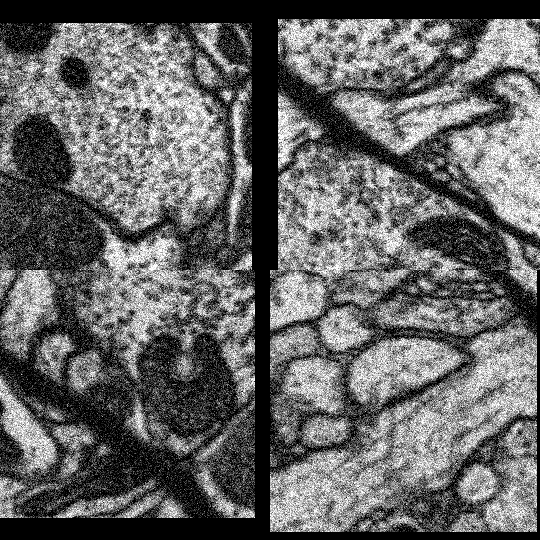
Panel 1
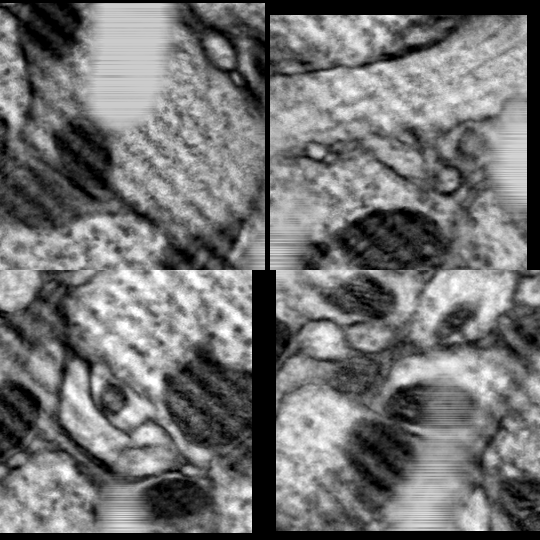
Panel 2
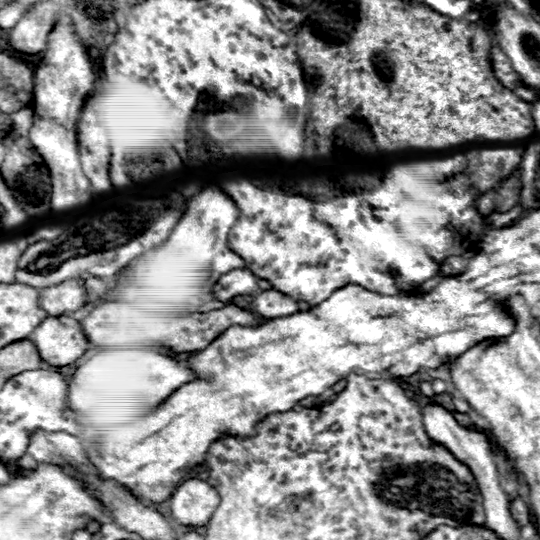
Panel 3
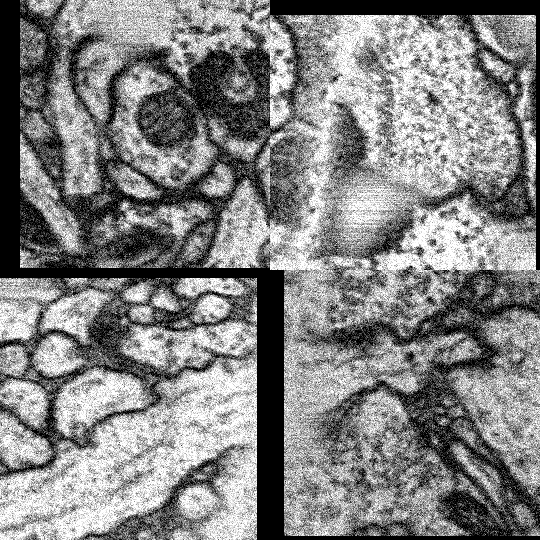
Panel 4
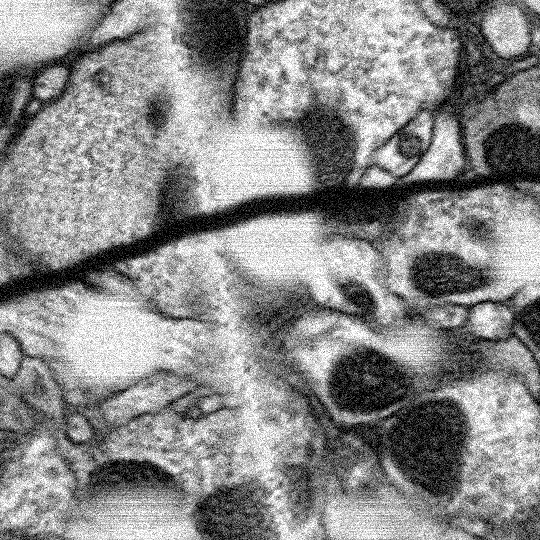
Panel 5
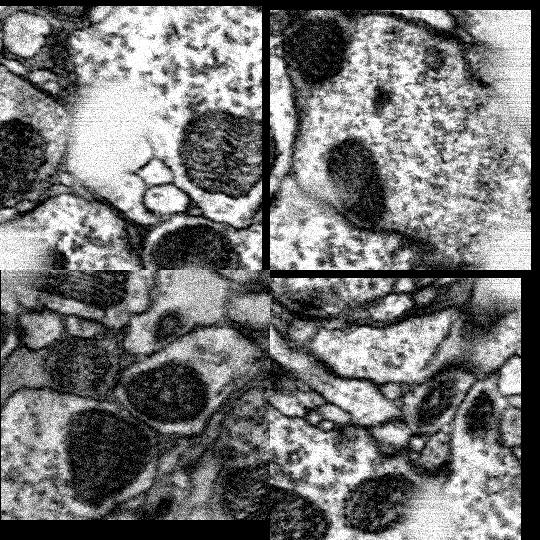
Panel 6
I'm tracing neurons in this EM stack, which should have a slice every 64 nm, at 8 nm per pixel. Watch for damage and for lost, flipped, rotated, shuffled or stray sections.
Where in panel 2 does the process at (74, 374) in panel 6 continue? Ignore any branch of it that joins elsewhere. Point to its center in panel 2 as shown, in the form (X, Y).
(357, 376)

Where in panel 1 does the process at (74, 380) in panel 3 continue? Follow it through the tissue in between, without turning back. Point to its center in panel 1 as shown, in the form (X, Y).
(393, 367)

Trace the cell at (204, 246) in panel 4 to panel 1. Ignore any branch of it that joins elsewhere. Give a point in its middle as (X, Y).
(364, 289)

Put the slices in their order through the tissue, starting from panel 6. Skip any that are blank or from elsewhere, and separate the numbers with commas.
6, 5, 2, 3, 1, 4

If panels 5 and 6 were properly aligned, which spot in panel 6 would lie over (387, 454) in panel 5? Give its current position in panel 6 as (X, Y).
(148, 460)

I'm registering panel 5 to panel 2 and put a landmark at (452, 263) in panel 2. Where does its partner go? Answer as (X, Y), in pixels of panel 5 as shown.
(73, 516)

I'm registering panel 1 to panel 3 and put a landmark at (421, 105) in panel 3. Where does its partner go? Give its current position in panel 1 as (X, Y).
(116, 118)

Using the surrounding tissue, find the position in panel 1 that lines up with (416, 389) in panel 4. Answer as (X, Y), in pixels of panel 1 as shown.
(402, 147)

